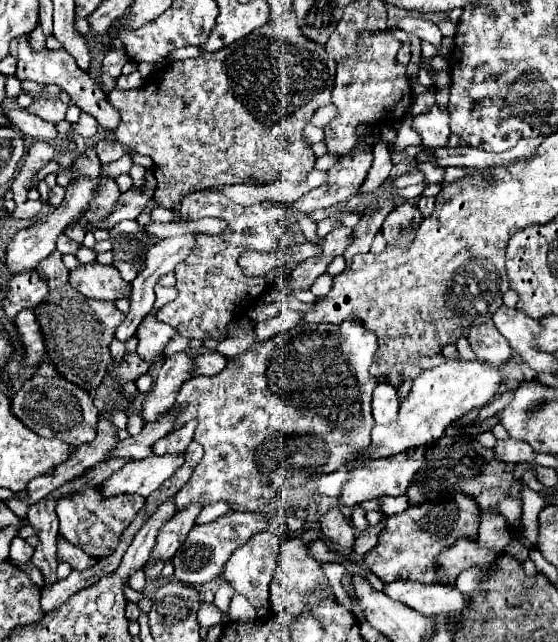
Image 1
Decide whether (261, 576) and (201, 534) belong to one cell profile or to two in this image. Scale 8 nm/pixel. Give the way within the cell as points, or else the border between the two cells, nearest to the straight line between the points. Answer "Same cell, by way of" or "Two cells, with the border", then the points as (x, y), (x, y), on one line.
Two cells, with the border (220, 578), (228, 559), (230, 559), (232, 553), (236, 552), (236, 549), (245, 545), (256, 533), (270, 529)

